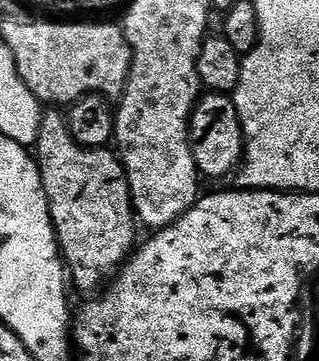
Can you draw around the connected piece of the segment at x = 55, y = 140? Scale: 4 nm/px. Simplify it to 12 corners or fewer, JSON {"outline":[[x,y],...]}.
{"outline":[[57,108],[35,157],[68,277],[92,295],[135,249],[112,149]]}

